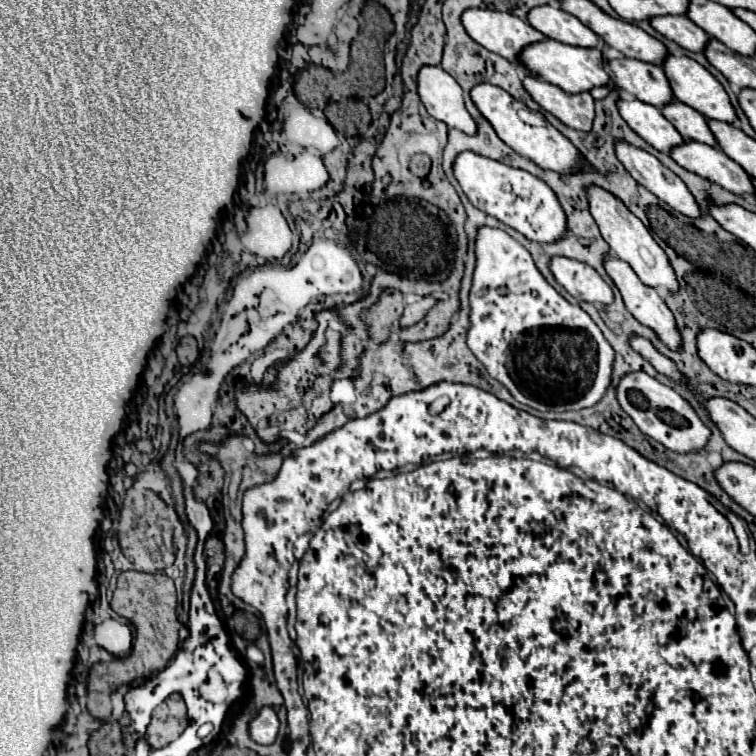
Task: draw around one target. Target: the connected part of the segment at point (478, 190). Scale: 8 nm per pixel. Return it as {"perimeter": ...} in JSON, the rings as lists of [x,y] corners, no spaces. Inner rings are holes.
{"perimeter":[[[462,152],[454,162],[454,174],[468,200],[482,212],[498,218],[506,226],[524,234],[532,242],[554,244],[566,234],[566,214],[552,188],[530,172],[506,166],[502,162]]]}

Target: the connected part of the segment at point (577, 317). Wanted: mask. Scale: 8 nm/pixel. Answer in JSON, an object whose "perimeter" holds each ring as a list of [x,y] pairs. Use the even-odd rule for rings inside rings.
{"perimeter":[[[480,228],[476,242],[476,272],[470,290],[470,330],[468,346],[486,372],[504,384],[522,404],[536,410],[582,410],[598,404],[612,382],[614,348],[602,336],[594,320],[576,304],[564,300],[540,274],[530,252],[498,228]]]}

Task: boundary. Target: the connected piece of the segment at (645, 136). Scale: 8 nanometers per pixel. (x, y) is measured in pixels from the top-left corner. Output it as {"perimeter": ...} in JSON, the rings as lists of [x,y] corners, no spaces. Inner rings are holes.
{"perimeter":[[[620,100],[618,110],[622,118],[628,122],[628,126],[650,146],[654,146],[658,152],[670,154],[674,146],[684,144],[684,138],[676,132],[676,128],[662,116],[662,112],[650,104],[638,102],[638,100]]]}

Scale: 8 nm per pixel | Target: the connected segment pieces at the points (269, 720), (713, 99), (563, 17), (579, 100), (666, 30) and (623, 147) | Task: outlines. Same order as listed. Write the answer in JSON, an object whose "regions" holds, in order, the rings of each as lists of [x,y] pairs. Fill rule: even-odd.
{"regions":[[[[262,708],[250,724],[250,736],[258,744],[272,744],[276,740],[280,720],[272,708]]],[[[668,56],[668,60],[664,62],[664,72],[666,72],[666,76],[672,84],[674,96],[680,102],[694,108],[696,112],[700,112],[704,118],[722,120],[722,122],[728,122],[728,124],[734,124],[738,120],[736,110],[730,104],[730,98],[728,98],[726,90],[722,88],[722,84],[704,66],[700,66],[692,58],[688,58],[688,56]]],[[[538,6],[528,14],[528,22],[540,30],[544,36],[558,40],[562,44],[580,46],[580,48],[598,48],[600,36],[584,26],[576,16],[564,12],[556,6]]],[[[524,76],[522,82],[532,100],[540,104],[546,112],[556,116],[562,124],[580,132],[592,130],[594,98],[590,96],[590,92],[566,94],[562,88],[532,76]]],[[[658,16],[652,18],[650,24],[662,36],[690,52],[704,52],[710,42],[710,36],[702,28],[698,28],[688,16]]],[[[616,142],[616,156],[638,184],[666,202],[672,210],[688,218],[700,218],[700,206],[688,186],[672,170],[662,166],[658,158],[626,142]]]]}

